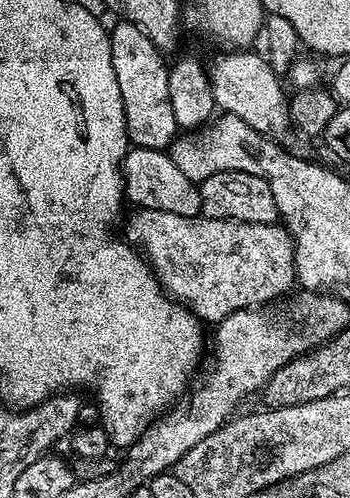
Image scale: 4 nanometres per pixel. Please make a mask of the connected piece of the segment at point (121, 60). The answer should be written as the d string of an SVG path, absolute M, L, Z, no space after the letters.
M118 20L117 26L109 29L109 42L111 43L111 64L115 66L115 79L119 79L119 95L123 95L123 111L125 112L125 126L127 127L127 135L130 142L139 149L159 149L168 150L172 146L175 138L178 136L179 130L175 123L175 111L169 102L169 70L170 66L165 65L162 50L155 47L155 43L151 43L151 39L147 39L147 35L143 35L143 31L139 31L139 27L135 27L130 21Z

